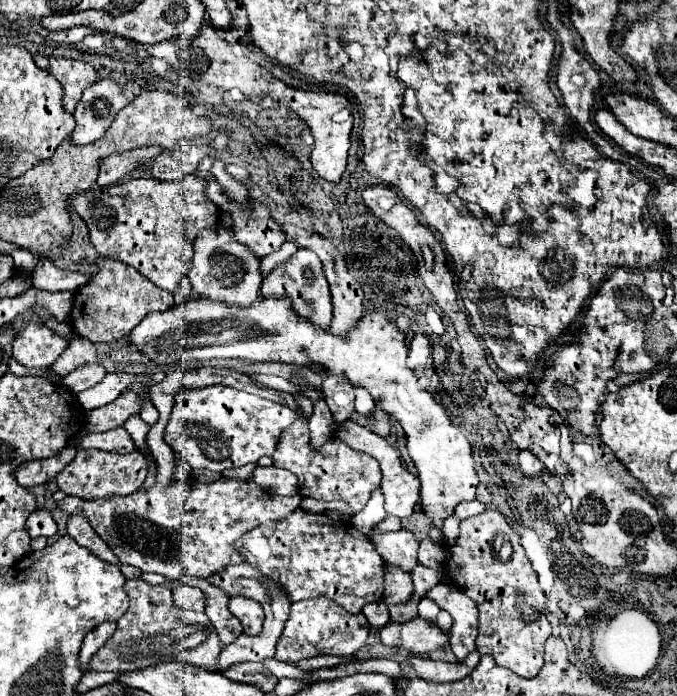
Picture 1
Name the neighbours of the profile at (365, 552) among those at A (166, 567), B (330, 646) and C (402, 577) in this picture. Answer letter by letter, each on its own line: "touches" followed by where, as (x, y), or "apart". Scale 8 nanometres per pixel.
A: touches (257, 527)
B: touches (332, 601)
C: touches (383, 582)

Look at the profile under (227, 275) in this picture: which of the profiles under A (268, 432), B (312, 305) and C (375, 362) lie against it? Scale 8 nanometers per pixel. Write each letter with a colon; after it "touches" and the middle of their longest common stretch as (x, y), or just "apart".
A: apart
B: touches (260, 287)
C: touches (225, 300)

